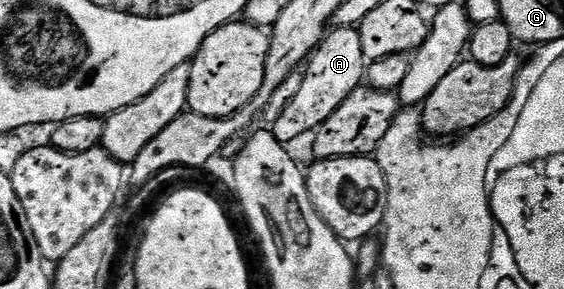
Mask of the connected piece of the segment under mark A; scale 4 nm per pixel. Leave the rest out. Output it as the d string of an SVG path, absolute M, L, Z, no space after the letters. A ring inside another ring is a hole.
M337 27L329 30L311 55L301 81L290 103L277 117L272 130L281 143L287 143L302 133L316 131L365 82L368 60L363 55L357 28Z

